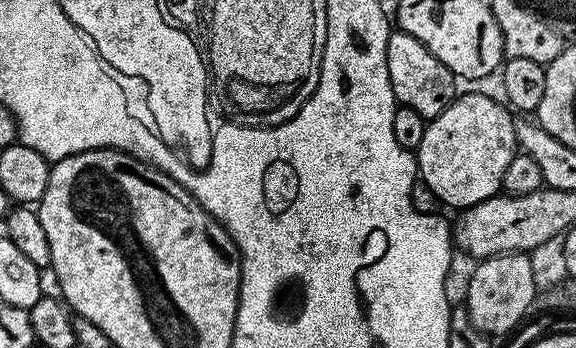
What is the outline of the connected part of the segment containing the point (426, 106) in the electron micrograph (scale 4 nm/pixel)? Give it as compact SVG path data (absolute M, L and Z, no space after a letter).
M404 32L390 33L387 40L387 72L393 95L400 105L415 108L419 116L432 120L440 116L458 97L458 79L415 36Z

